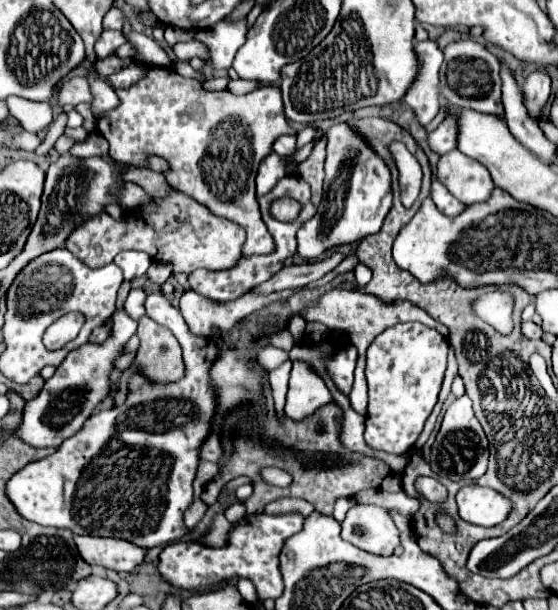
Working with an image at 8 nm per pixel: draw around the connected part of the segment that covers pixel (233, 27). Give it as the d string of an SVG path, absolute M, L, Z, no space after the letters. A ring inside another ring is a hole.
M245 19L231 23L231 21L219 21L213 25L213 29L203 29L195 33L195 39L203 43L209 49L209 59L207 63L219 71L219 69L229 69L237 49L245 43Z

